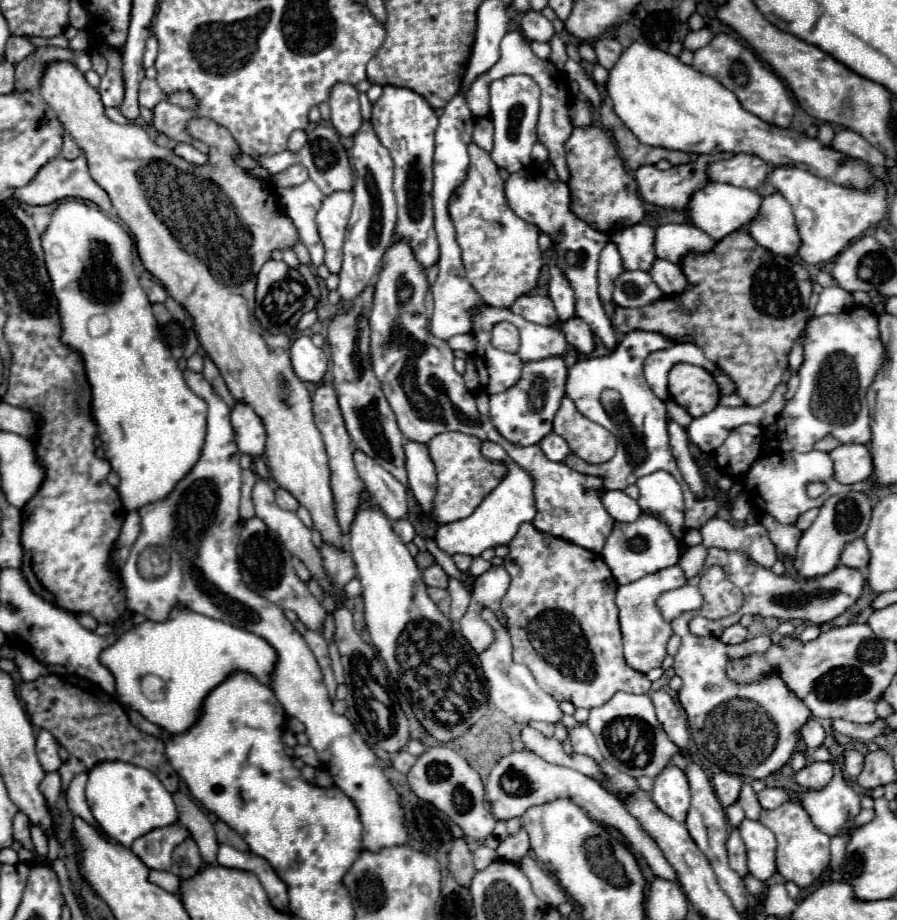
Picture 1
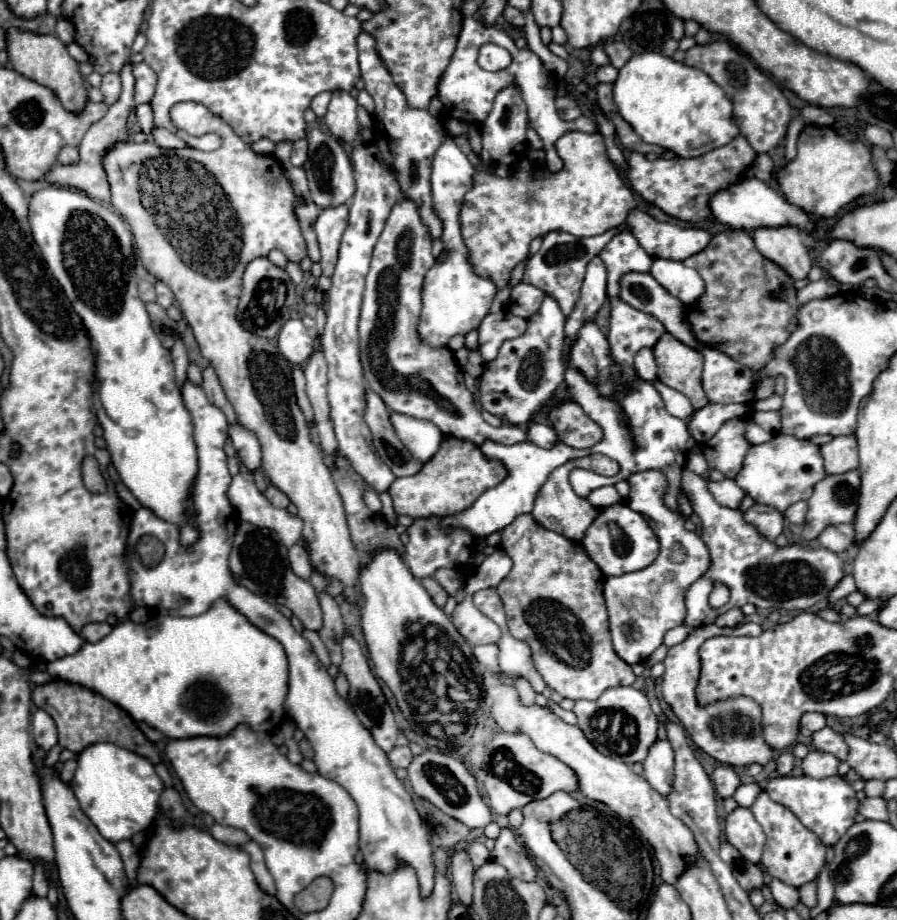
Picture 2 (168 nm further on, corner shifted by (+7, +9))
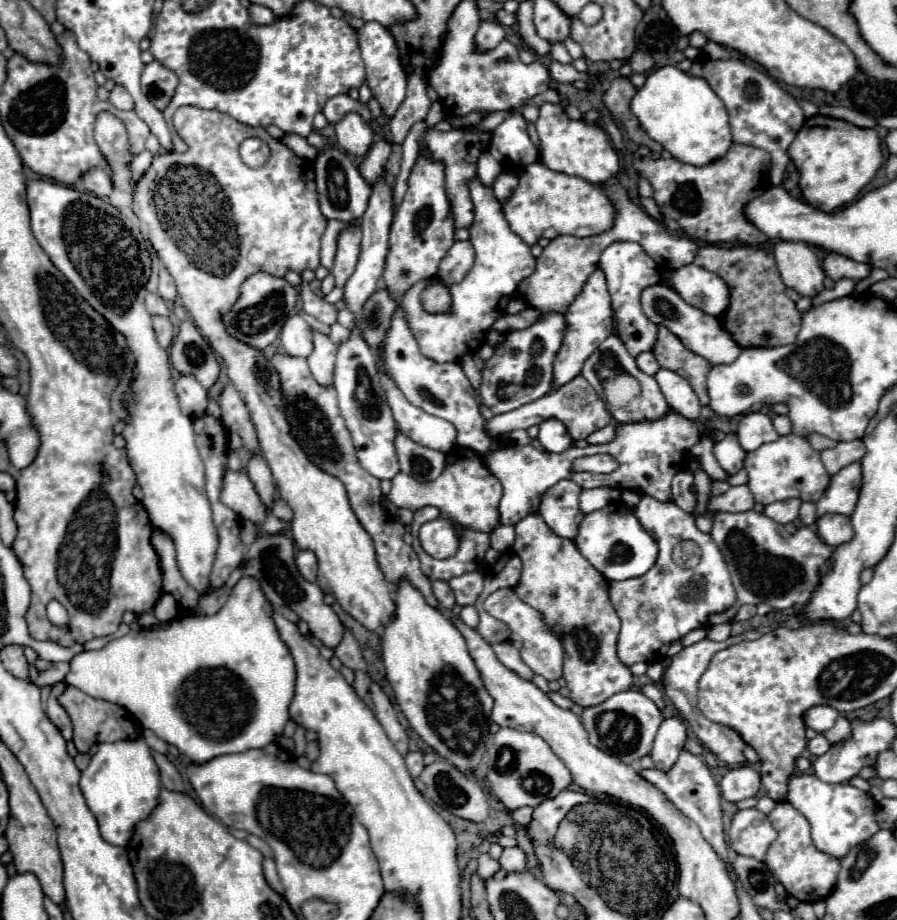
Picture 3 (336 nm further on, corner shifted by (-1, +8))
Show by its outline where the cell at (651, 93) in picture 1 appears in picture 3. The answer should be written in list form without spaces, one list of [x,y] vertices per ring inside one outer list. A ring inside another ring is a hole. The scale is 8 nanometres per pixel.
[[[662,66],[648,74],[646,84],[632,98],[632,112],[638,116],[648,136],[684,164],[712,164],[714,160],[720,160],[732,144],[728,112],[722,100],[706,80],[694,78],[676,66]]]

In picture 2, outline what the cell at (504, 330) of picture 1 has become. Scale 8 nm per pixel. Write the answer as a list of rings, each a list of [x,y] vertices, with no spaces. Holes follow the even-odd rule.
[[[546,295],[540,311],[528,319],[528,329],[524,335],[516,339],[506,339],[500,347],[500,353],[494,361],[486,363],[484,373],[480,377],[480,403],[482,409],[490,411],[504,423],[512,425],[528,425],[530,419],[550,401],[556,393],[556,389],[564,383],[564,371],[566,371],[566,361],[564,361],[564,323],[566,315],[562,313],[558,301],[550,295]]]

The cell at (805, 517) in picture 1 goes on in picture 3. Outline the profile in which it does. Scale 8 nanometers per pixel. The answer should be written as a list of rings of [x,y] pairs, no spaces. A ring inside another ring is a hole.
[[[804,502],[800,506],[800,520],[806,526],[812,526],[816,522],[816,504],[814,502]]]

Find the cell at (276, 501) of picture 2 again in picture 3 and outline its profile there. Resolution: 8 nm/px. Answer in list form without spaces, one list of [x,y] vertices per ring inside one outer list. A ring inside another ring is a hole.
[[[284,500],[274,502],[274,506],[272,506],[272,514],[274,514],[276,518],[284,520],[284,522],[290,522],[290,520],[292,520],[292,508],[290,508]]]

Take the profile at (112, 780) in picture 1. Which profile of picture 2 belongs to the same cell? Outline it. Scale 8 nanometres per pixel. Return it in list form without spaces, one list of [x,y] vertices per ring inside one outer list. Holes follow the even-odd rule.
[[[94,743],[86,747],[78,755],[78,769],[72,779],[72,791],[82,811],[110,843],[130,839],[154,823],[162,787],[164,783],[148,759],[114,743]]]

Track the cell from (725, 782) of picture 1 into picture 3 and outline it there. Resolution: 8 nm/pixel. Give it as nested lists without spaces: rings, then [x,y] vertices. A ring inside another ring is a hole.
[[[752,766],[728,770],[720,782],[720,792],[728,802],[740,802],[760,792],[760,774]]]

